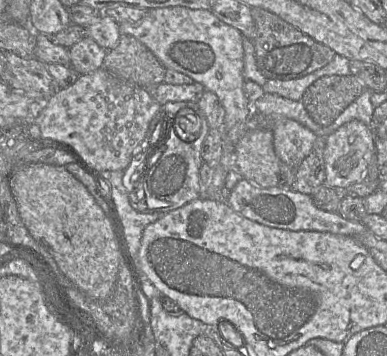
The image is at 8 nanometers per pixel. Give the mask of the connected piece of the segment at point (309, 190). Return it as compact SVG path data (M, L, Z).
M318 137L312 152L298 166L291 189L313 196L325 184L325 138Z

